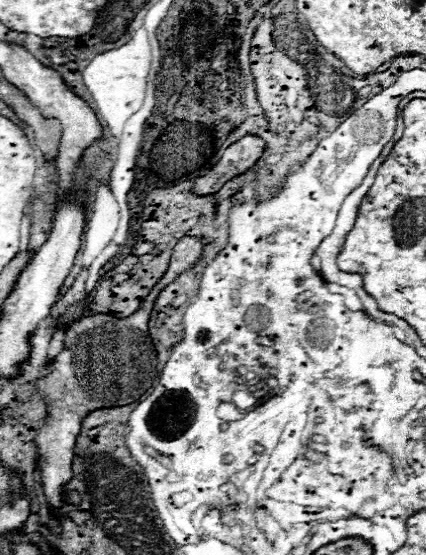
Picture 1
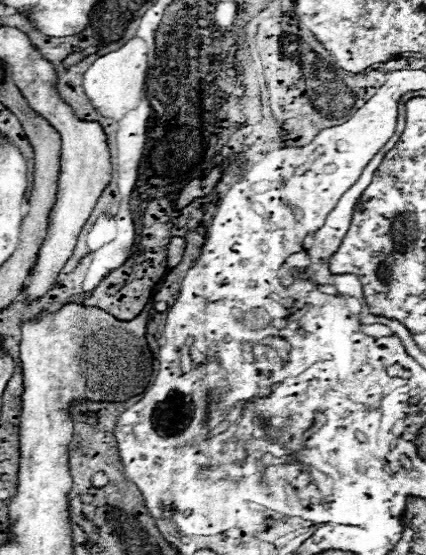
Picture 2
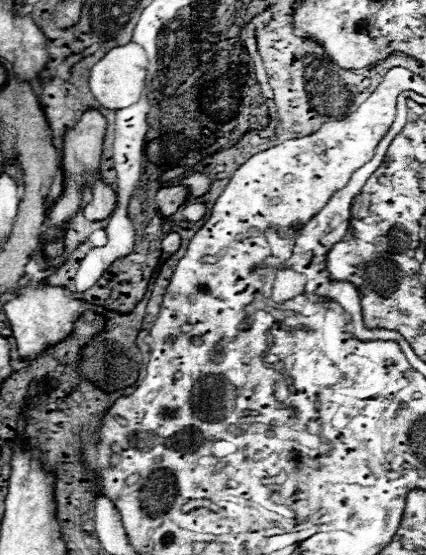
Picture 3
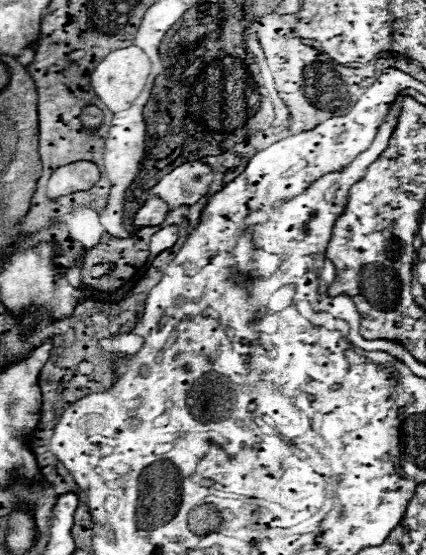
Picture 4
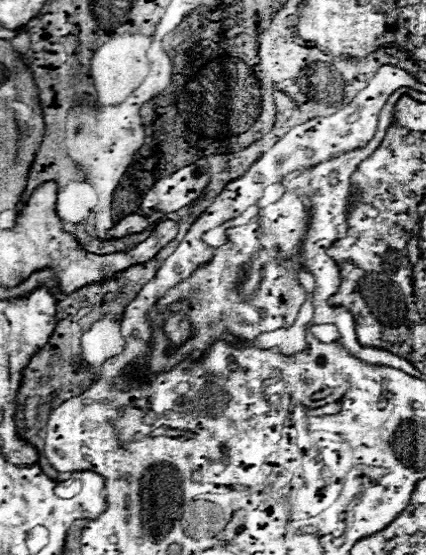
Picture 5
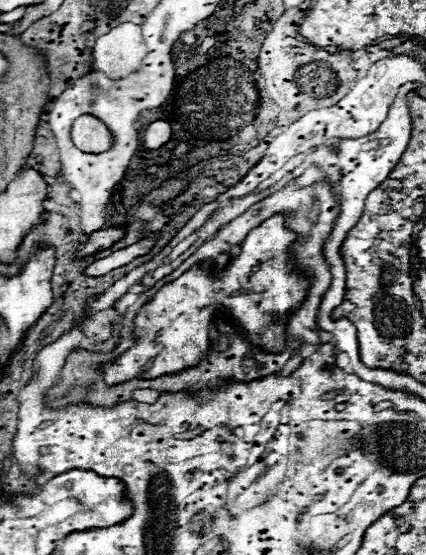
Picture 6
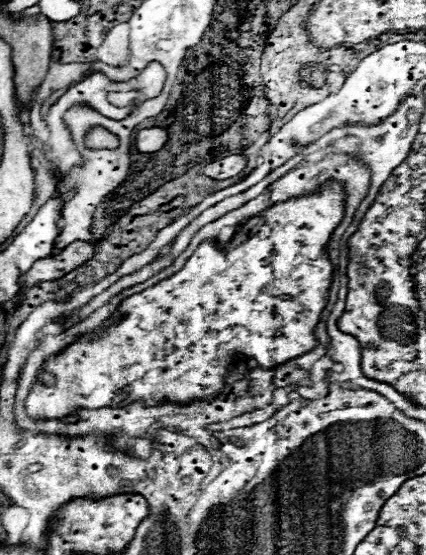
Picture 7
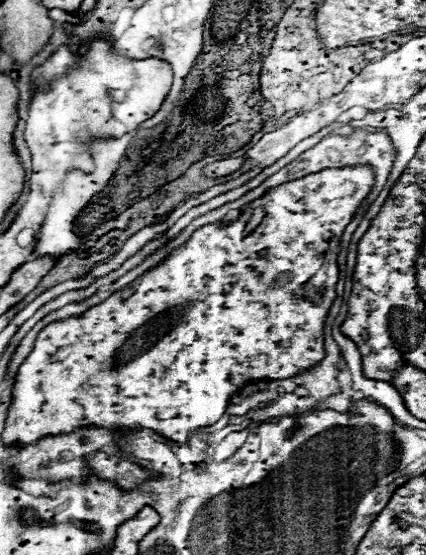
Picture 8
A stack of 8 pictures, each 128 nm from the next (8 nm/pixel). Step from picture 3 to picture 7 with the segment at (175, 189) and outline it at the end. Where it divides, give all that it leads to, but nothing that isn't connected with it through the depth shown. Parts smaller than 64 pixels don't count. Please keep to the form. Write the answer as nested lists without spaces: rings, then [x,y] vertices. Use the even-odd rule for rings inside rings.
[[[78,240],[76,244],[70,244],[68,248],[64,248],[60,254],[54,254],[50,258],[42,258],[40,262],[36,262],[34,268],[20,280],[24,288],[26,286],[32,288],[38,282],[46,282],[46,280],[58,280],[68,272],[72,272],[74,268],[82,266],[92,256],[94,256],[94,244]]]

